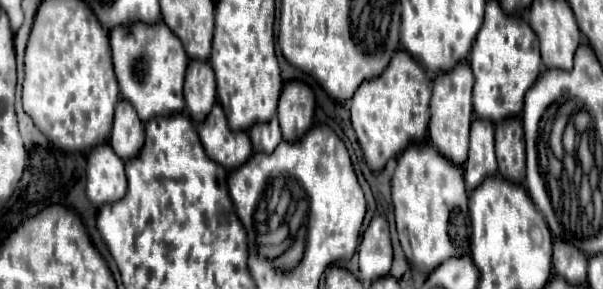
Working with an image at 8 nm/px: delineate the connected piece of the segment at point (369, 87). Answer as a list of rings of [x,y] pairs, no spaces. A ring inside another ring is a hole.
[[[397,50],[379,78],[363,82],[357,88],[357,94],[351,98],[351,126],[371,172],[381,172],[391,158],[405,150],[405,146],[425,142],[430,99],[431,82],[425,70],[405,50]]]

